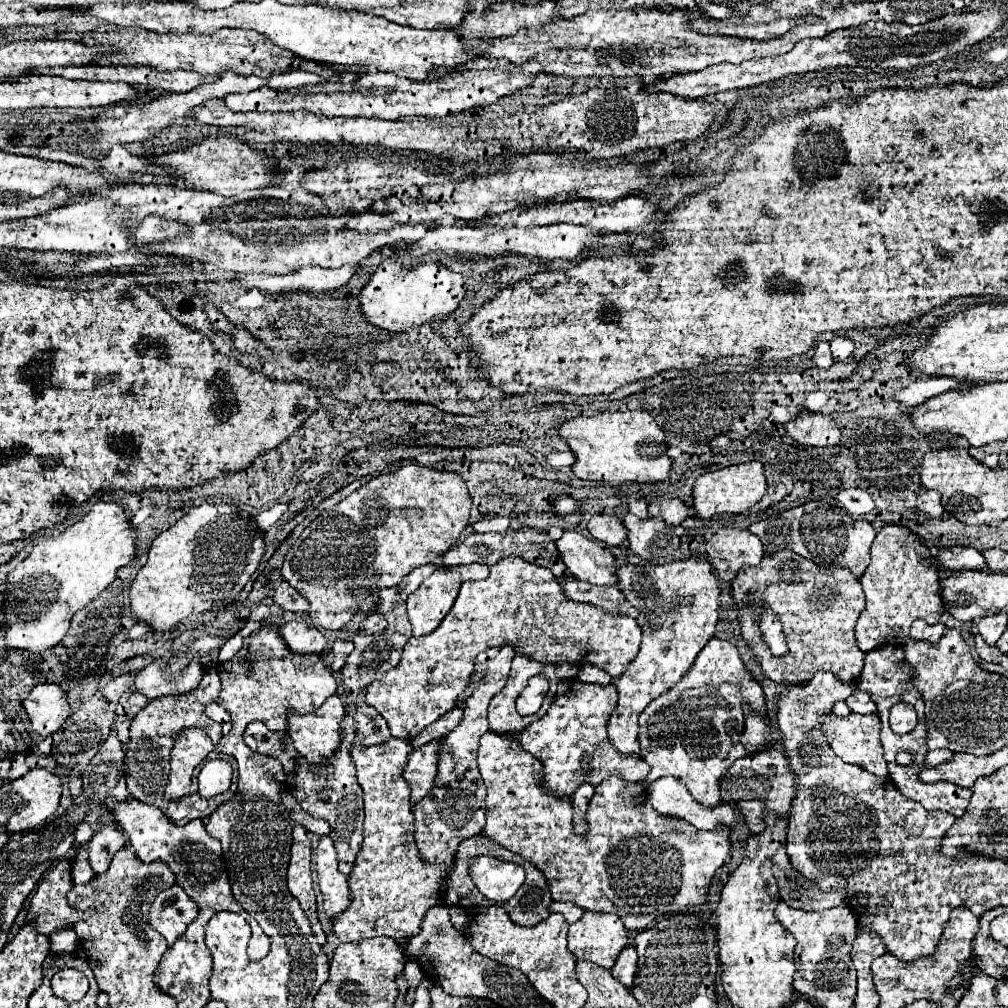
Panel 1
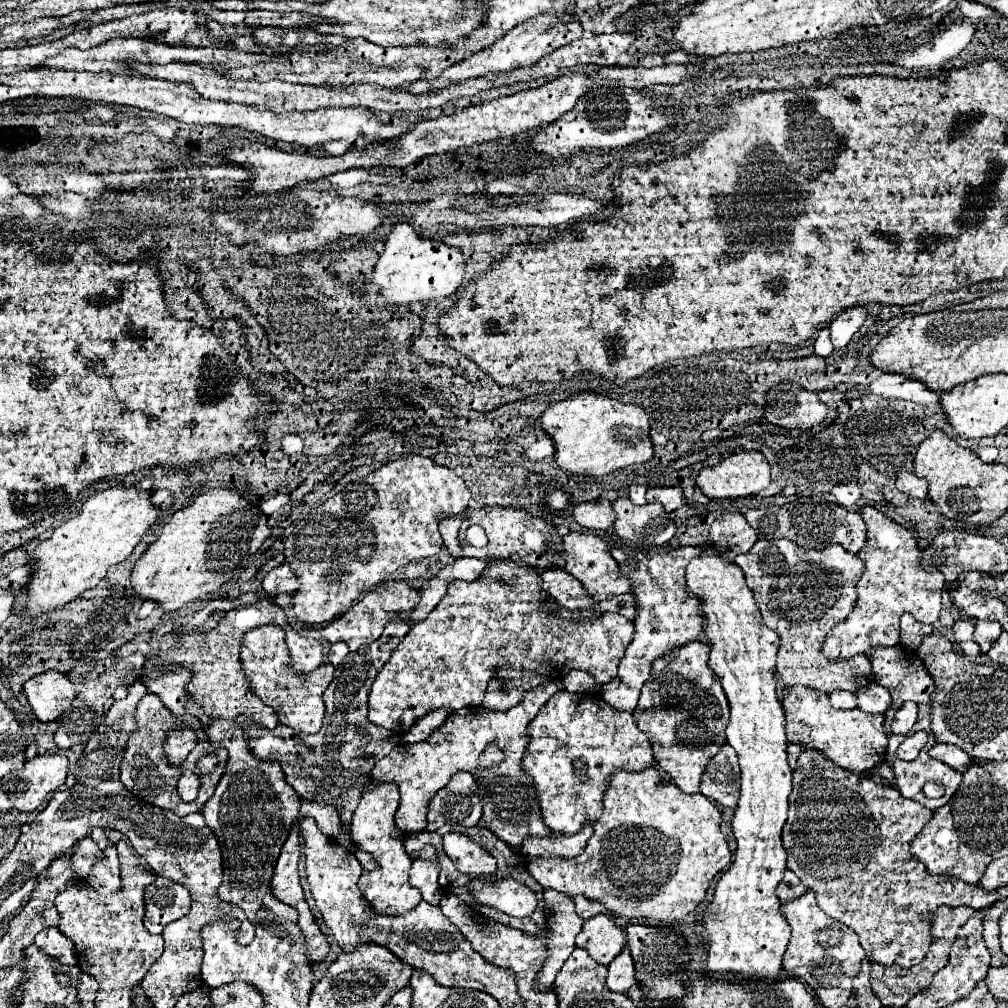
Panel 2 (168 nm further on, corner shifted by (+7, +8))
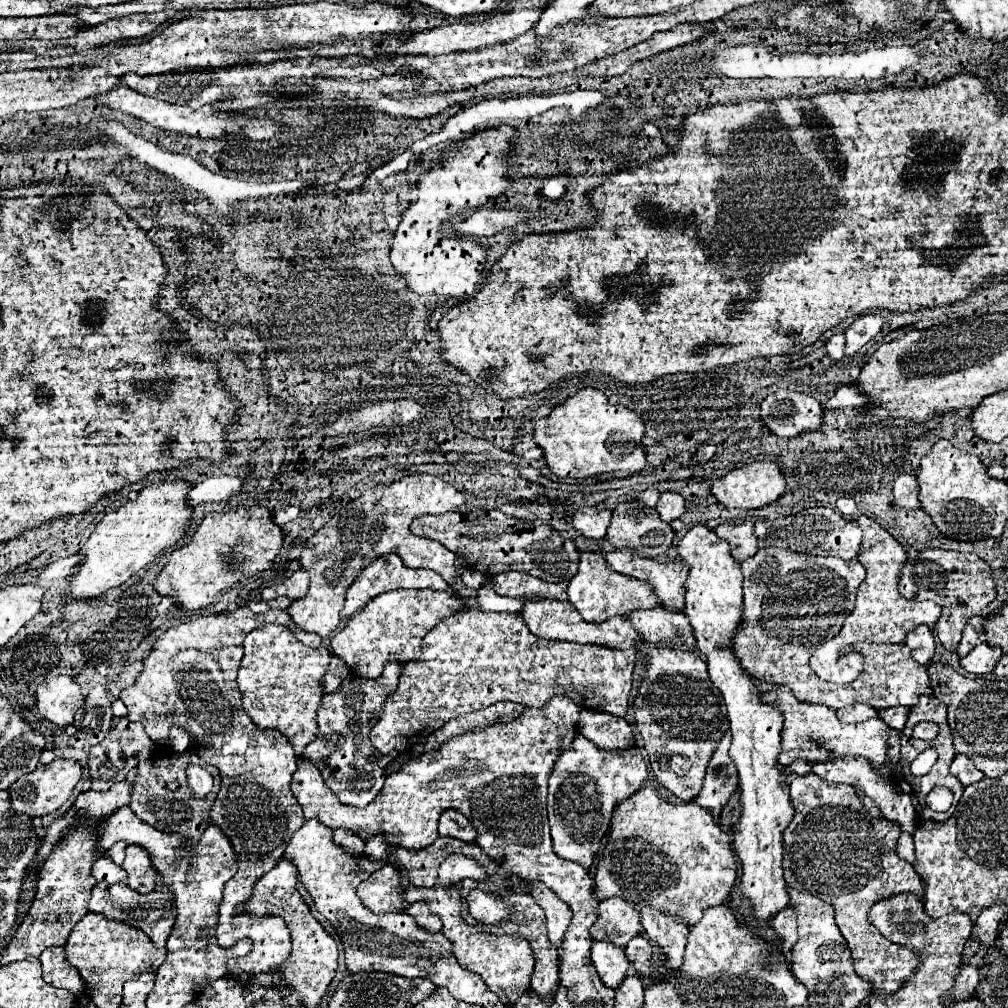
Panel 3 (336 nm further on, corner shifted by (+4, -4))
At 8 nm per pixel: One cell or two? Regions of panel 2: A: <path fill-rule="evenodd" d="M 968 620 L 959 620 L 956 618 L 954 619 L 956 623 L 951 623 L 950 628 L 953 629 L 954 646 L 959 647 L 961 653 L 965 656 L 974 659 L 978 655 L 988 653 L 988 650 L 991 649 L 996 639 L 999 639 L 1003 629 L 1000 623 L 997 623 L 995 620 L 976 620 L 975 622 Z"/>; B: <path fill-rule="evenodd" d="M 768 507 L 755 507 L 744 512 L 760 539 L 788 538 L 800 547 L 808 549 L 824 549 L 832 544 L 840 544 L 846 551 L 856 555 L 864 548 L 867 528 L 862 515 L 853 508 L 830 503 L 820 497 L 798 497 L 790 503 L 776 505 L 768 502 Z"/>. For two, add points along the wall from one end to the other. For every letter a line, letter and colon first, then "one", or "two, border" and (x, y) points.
A: two, border (975, 622), (972, 638), (979, 647), (981, 654)
B: one

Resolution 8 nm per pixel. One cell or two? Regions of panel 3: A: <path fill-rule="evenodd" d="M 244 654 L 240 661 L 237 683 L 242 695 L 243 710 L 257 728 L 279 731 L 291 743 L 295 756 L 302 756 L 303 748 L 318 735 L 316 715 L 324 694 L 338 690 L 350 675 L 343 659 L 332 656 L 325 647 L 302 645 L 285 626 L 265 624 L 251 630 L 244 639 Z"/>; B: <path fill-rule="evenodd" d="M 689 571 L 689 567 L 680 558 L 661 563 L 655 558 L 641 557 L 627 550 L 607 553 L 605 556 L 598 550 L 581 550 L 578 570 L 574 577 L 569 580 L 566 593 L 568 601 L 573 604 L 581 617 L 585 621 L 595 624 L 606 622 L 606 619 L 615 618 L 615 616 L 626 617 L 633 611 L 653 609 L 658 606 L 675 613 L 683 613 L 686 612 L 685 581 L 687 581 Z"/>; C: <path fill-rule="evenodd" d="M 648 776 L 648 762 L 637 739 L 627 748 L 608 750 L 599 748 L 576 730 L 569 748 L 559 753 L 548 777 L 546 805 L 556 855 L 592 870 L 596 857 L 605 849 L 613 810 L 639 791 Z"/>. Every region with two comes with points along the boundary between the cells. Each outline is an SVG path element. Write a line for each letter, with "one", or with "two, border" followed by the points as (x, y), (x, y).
A: two, border (332, 656), (322, 678), (324, 693)
B: two, border (604, 556), (605, 560), (615, 570), (646, 582), (660, 605)
C: one

